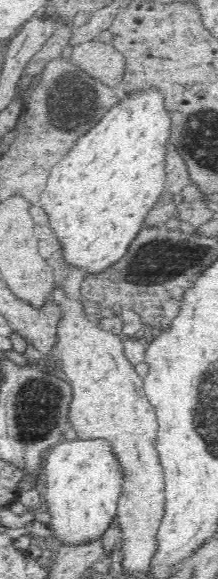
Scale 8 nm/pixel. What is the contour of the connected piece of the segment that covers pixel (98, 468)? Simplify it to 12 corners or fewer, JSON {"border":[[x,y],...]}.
{"border":[[102,434],[57,439],[44,499],[63,540],[100,540],[122,465]]}

